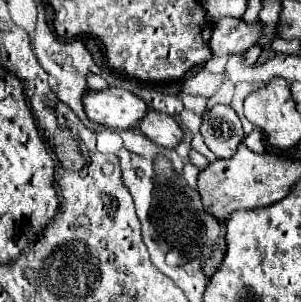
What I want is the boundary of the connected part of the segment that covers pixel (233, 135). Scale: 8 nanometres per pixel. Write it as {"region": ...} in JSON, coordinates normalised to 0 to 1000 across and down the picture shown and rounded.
{"region":[[[708,351],[701,364],[688,364],[674,377],[674,411],[668,411],[668,450],[688,477],[688,490],[721,517],[721,523],[767,523],[787,497],[787,477],[814,457],[807,424],[801,424],[801,397],[787,384],[787,371],[767,351]]]}

